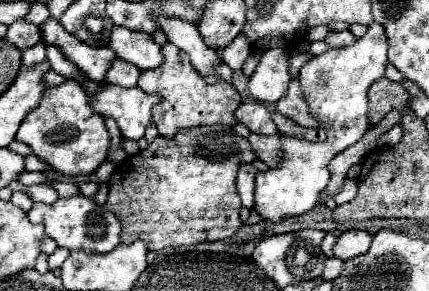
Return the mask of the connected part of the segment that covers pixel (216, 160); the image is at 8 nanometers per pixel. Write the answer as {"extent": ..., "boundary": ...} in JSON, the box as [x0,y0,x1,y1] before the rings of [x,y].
{"extent":[105,125,257,251],"boundary":[[[213,125],[213,127],[191,127],[179,129],[171,143],[165,137],[155,137],[145,151],[139,151],[133,157],[127,157],[119,163],[109,181],[109,197],[105,209],[115,213],[121,221],[121,241],[141,239],[149,251],[159,251],[165,247],[183,247],[205,241],[221,241],[231,237],[239,227],[239,209],[241,199],[235,189],[235,175],[241,163],[251,163],[257,159],[249,141],[239,137],[231,127]]]}

